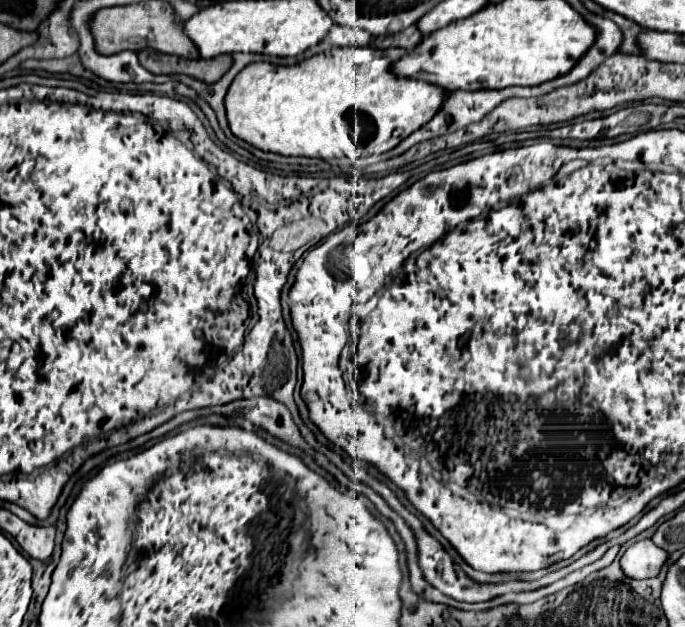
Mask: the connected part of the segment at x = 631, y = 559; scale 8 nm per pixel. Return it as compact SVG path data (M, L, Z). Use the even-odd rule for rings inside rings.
M651 539L633 543L621 557L621 567L631 579L651 579L657 577L665 565L669 553L657 547Z

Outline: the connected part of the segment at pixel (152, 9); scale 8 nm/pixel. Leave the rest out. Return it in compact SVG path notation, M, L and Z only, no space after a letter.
M143 1L135 5L123 5L123 7L107 7L93 13L89 21L89 29L95 41L95 51L101 55L113 55L117 51L139 51L141 47L151 47L161 53L177 55L177 57L189 57L199 59L195 45L189 41L189 37L183 35L183 27L177 23L177 17L169 9L169 3L165 1Z

